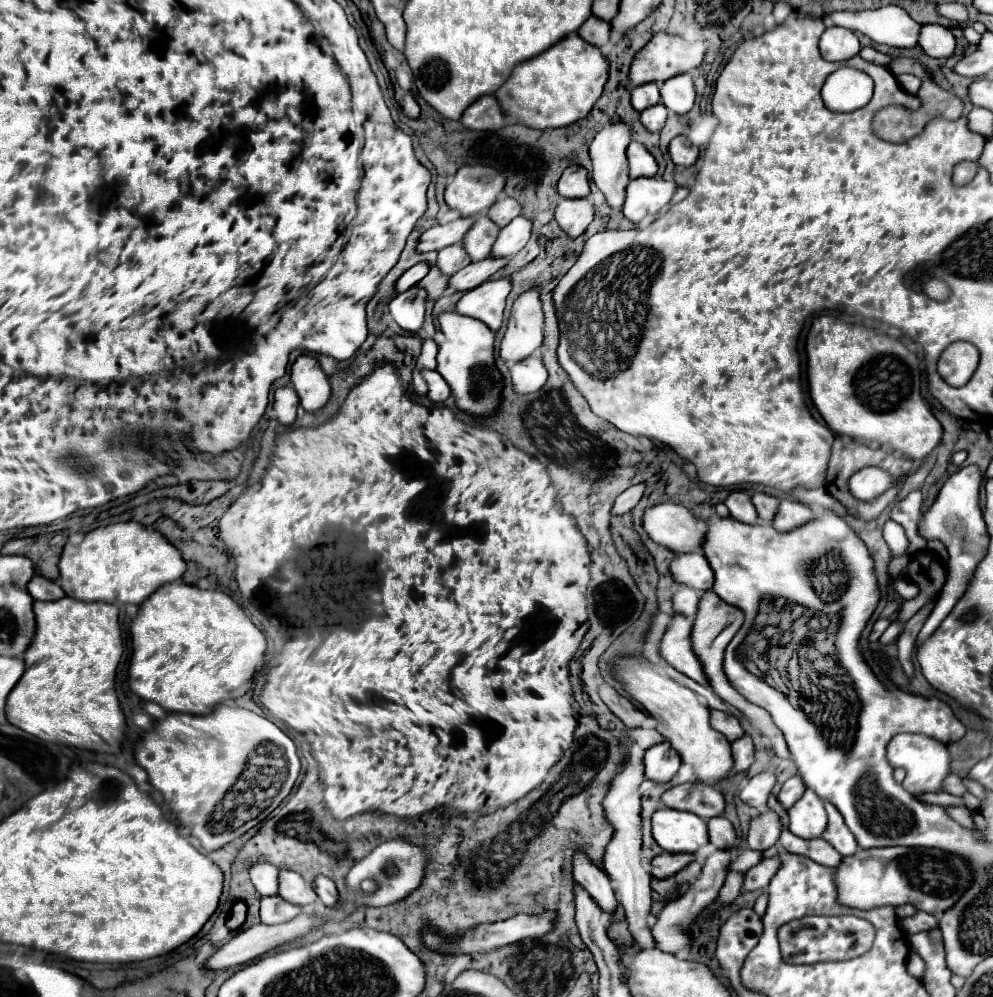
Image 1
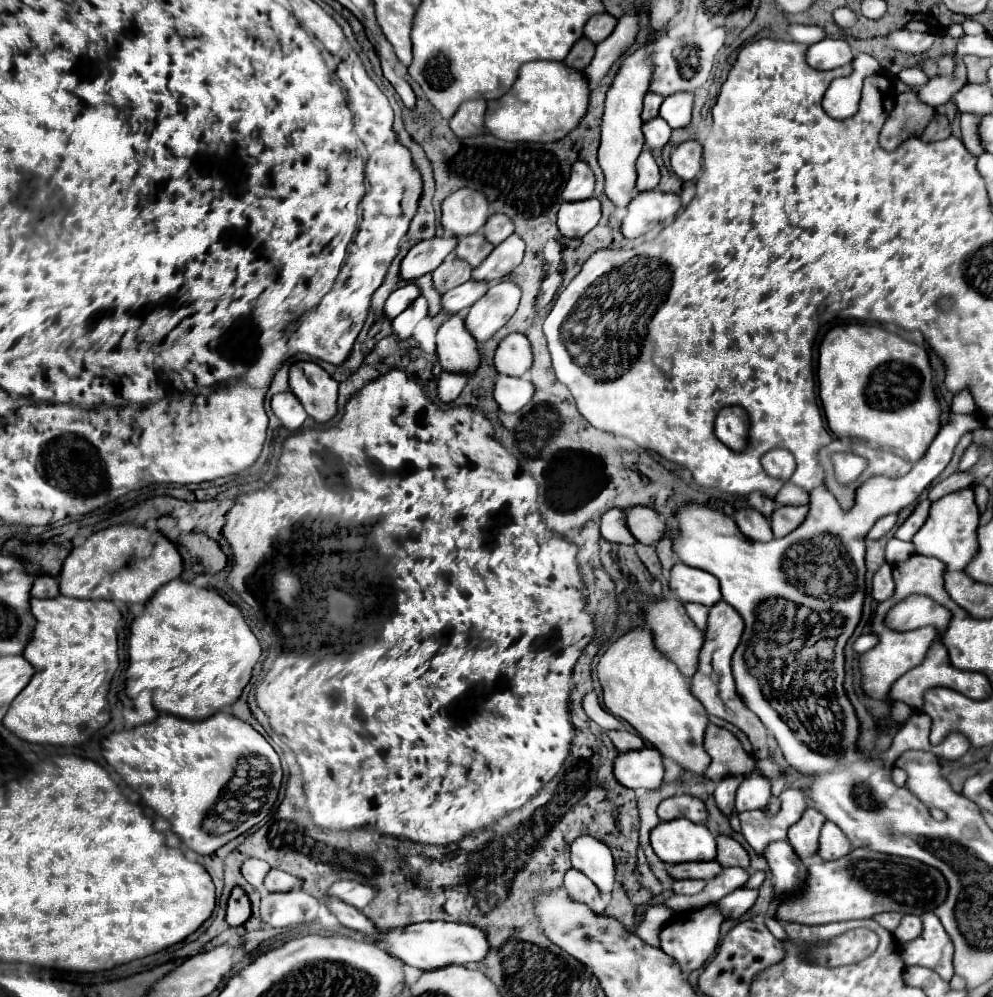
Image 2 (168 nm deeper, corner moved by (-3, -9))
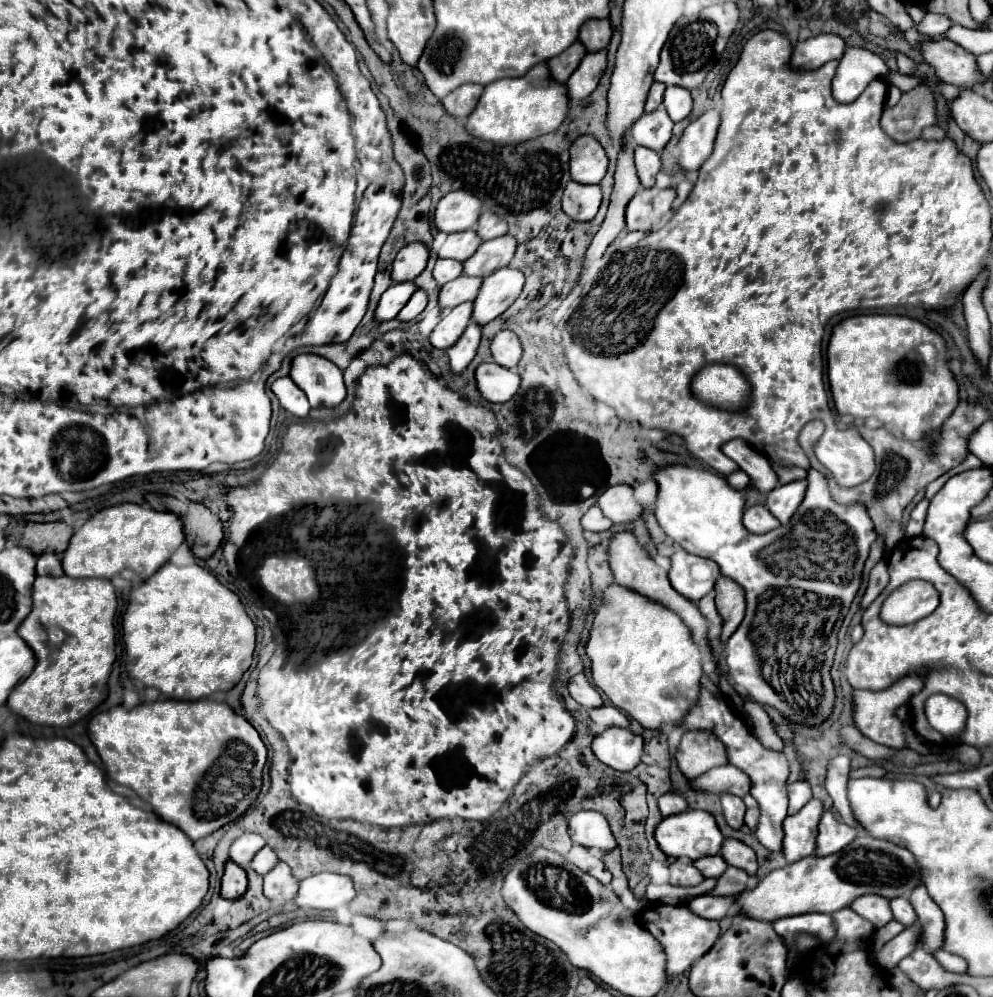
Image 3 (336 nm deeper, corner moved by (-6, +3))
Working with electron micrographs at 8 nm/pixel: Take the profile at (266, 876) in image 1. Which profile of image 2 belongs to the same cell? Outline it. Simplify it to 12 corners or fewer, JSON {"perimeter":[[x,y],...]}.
{"perimeter":[[249,858],[241,874],[251,886],[261,888],[269,868],[259,858]]}

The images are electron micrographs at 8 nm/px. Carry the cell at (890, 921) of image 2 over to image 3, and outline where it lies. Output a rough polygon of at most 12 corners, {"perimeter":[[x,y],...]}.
{"perimeter":[[874,894],[856,898],[850,908],[878,928],[894,918],[890,900]]}

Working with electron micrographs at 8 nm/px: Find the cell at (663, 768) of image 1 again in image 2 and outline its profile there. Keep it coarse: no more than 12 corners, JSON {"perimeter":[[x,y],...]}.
{"perimeter":[[655,748],[619,752],[613,774],[631,790],[655,790],[665,768]]}

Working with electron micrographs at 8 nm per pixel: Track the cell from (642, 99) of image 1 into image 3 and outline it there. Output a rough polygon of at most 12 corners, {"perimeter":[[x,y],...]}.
{"perimeter":[[652,84],[646,100],[646,112],[662,104],[666,84]]}

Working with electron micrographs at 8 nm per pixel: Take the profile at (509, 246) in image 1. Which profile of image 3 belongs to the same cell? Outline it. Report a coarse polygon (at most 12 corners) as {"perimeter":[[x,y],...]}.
{"perimeter":[[510,234],[482,242],[464,274],[490,276],[510,264],[518,242]]}

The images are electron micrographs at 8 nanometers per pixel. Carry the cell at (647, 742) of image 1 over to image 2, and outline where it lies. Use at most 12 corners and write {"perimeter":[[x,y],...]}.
{"perimeter":[[623,730],[609,732],[609,740],[619,752],[645,746],[637,734]]}

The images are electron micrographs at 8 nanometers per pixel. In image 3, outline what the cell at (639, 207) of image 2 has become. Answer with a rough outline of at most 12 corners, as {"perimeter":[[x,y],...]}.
{"perimeter":[[644,188],[626,208],[628,230],[652,230],[676,198]]}

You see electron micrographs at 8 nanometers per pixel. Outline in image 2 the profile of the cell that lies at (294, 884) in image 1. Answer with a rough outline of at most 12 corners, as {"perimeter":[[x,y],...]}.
{"perimeter":[[271,868],[263,882],[269,892],[301,886],[287,872]]}

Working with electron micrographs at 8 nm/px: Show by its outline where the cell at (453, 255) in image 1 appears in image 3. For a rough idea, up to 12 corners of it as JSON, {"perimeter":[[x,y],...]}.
{"perimeter":[[438,258],[434,280],[438,286],[464,272],[460,260]]}

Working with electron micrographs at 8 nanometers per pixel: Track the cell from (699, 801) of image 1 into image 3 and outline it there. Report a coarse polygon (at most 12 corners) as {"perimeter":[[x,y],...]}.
{"perimeter":[[678,792],[658,798],[662,816],[688,810],[688,802]]}

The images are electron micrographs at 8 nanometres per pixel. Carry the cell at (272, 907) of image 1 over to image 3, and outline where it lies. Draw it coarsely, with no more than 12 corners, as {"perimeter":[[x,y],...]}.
{"perimeter":[[284,862],[264,876],[264,896],[292,902],[300,880]]}

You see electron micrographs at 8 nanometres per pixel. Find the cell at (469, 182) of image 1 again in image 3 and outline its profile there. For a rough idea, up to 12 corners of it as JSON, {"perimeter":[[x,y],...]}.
{"perimeter":[[468,190],[448,192],[436,206],[440,232],[476,226],[482,200]]}

